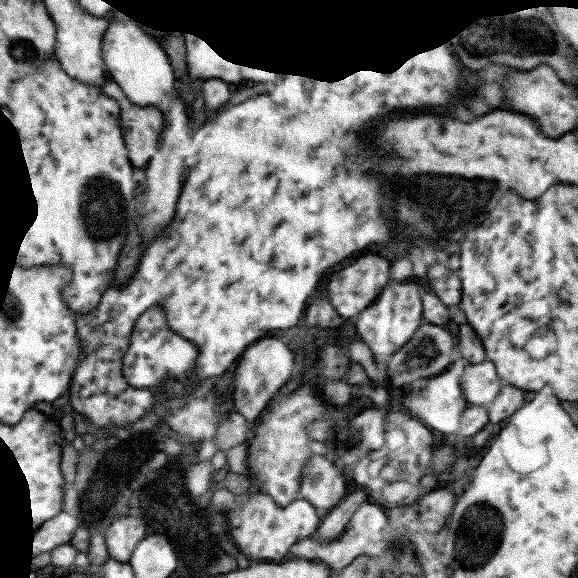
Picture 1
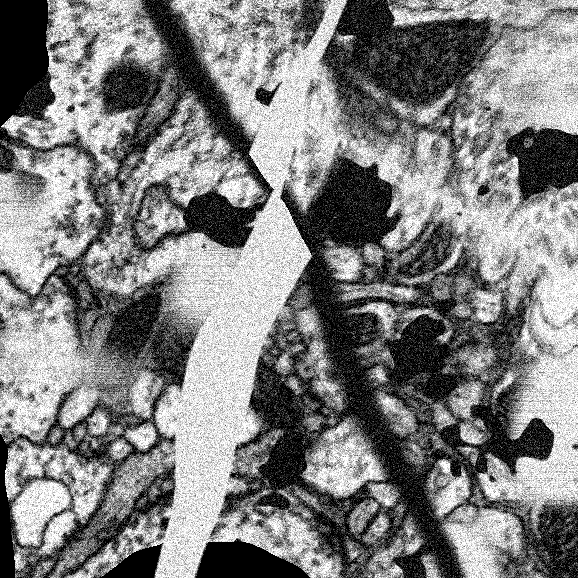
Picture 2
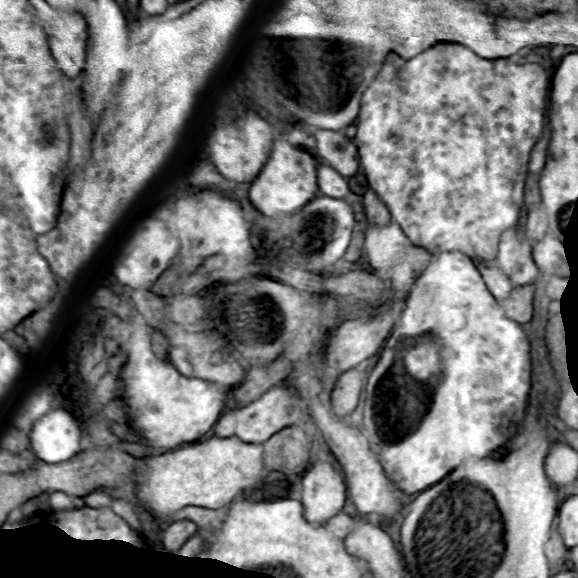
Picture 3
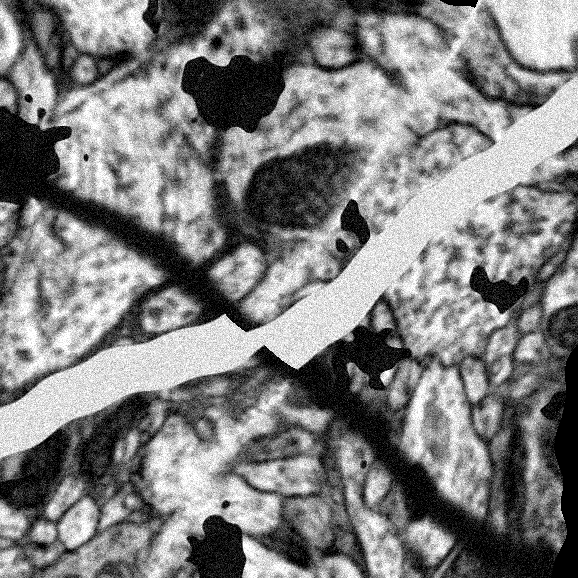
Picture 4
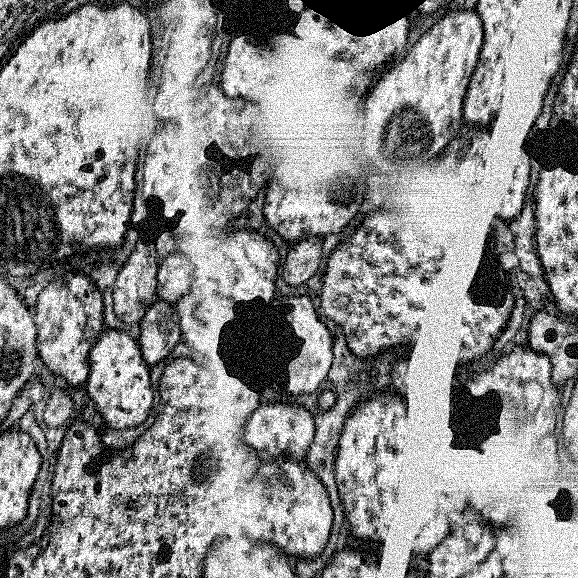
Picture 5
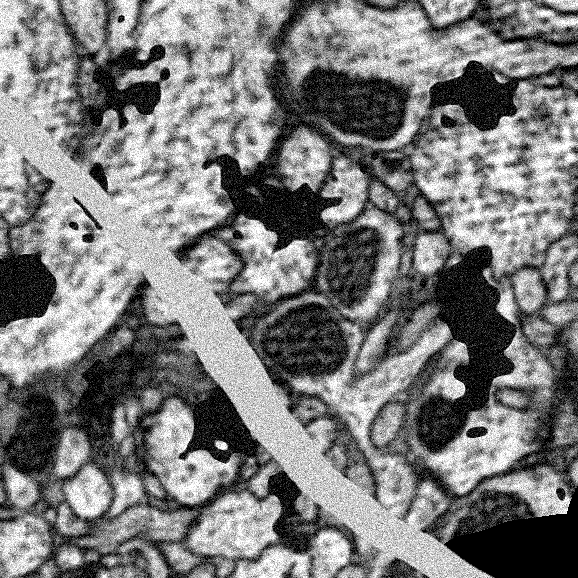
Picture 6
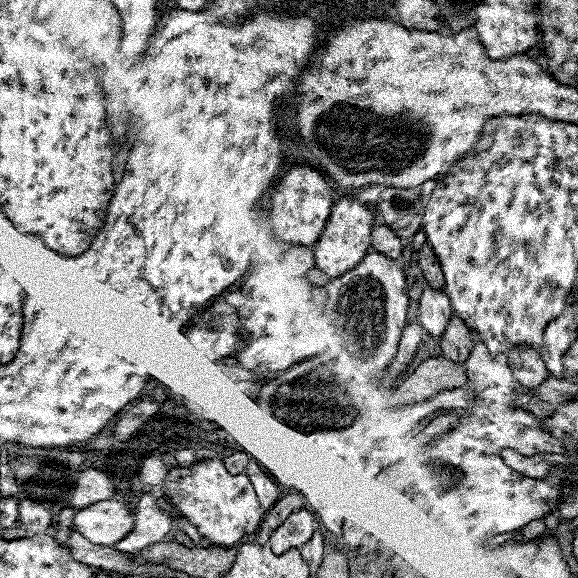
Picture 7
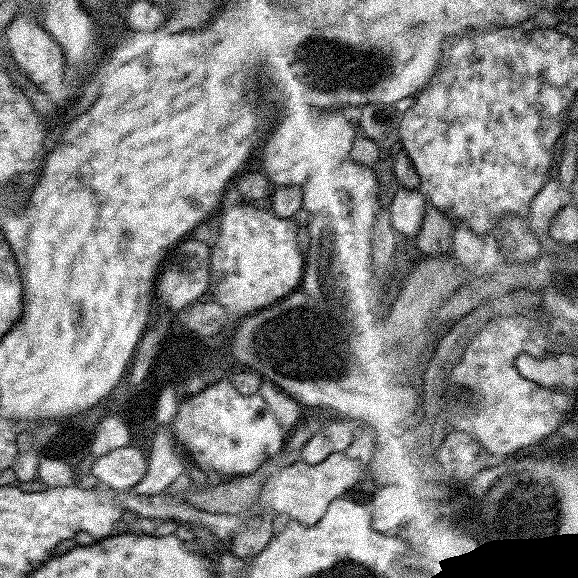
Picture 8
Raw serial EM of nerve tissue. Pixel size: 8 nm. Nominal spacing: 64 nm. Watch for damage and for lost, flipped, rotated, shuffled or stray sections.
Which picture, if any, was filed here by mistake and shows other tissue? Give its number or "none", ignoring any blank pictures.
5

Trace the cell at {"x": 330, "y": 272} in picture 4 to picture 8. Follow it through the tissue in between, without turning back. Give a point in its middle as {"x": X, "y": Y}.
{"x": 367, "y": 152}

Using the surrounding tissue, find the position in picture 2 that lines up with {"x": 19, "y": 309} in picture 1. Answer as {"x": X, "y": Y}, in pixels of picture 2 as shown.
{"x": 36, "y": 185}

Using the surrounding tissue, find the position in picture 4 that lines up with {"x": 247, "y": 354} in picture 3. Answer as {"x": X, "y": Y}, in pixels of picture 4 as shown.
{"x": 295, "y": 411}

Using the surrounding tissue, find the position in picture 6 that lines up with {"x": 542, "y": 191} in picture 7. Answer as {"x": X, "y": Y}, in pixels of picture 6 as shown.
{"x": 514, "y": 152}

